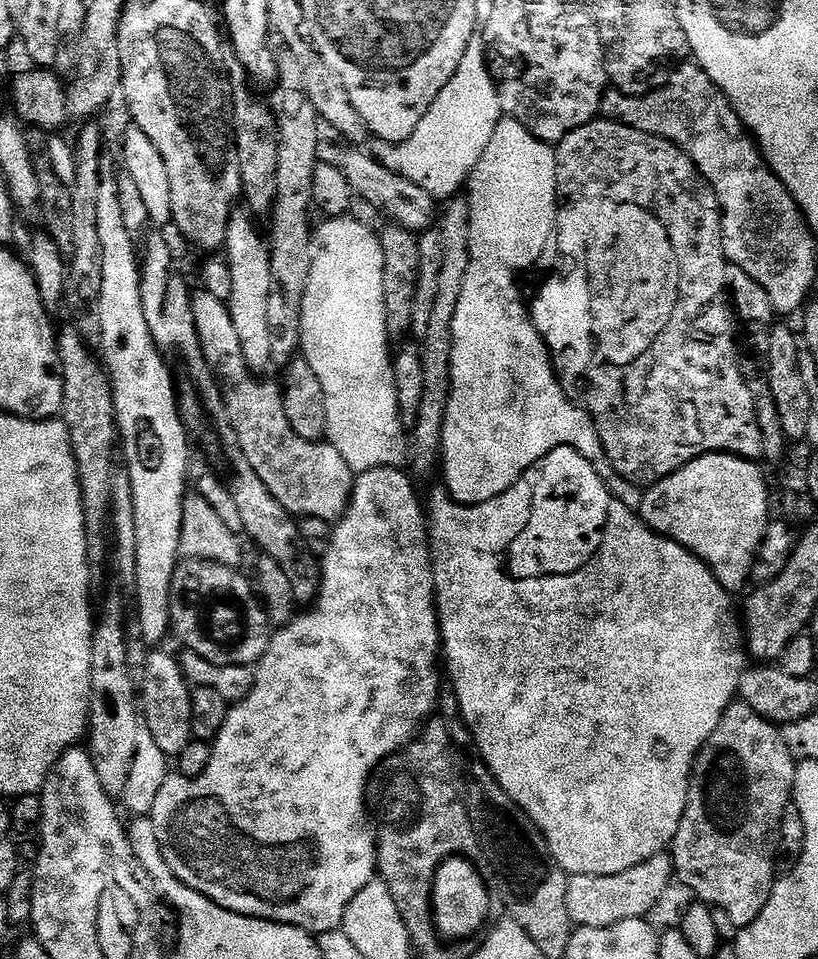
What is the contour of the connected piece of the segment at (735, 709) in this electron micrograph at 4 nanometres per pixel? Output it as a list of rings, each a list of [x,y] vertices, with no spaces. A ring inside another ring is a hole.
[[[734,702],[724,711],[724,717],[721,718],[720,725],[714,730],[712,737],[705,742],[704,748],[696,758],[696,767],[692,769],[692,779],[688,786],[688,805],[684,811],[682,822],[676,831],[676,836],[672,839],[670,845],[672,866],[678,880],[681,880],[696,895],[695,899],[711,906],[717,913],[724,912],[725,918],[733,924],[733,929],[749,928],[759,918],[762,910],[768,904],[772,887],[777,882],[776,860],[778,861],[780,846],[780,827],[786,810],[793,803],[792,791],[794,790],[797,763],[796,757],[792,755],[792,751],[786,746],[783,731],[771,720],[762,718],[749,704],[743,702]]]

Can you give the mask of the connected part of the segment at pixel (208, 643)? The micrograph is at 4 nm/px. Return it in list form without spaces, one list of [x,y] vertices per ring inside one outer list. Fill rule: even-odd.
[[[188,560],[187,562],[181,563],[179,565],[179,567],[177,567],[176,573],[174,574],[174,578],[172,579],[172,589],[170,590],[170,598],[172,599],[172,601],[170,602],[170,614],[172,615],[172,628],[174,629],[175,635],[176,635],[176,632],[177,632],[178,635],[180,635],[180,640],[181,640],[182,643],[184,643],[183,647],[185,649],[187,649],[187,651],[193,652],[194,654],[198,654],[202,658],[206,658],[206,662],[210,662],[211,664],[217,664],[218,666],[234,666],[235,664],[243,664],[245,666],[255,666],[255,665],[259,664],[260,659],[262,659],[263,656],[266,654],[266,650],[270,646],[270,642],[272,641],[272,638],[273,638],[273,635],[274,635],[274,628],[273,628],[273,625],[269,621],[268,613],[265,612],[264,605],[258,599],[257,593],[254,591],[253,585],[250,583],[250,580],[249,580],[250,585],[248,585],[247,578],[244,577],[242,573],[235,572],[235,570],[232,569],[232,568],[235,568],[235,567],[229,566],[227,563],[224,563],[224,562],[213,562],[211,560]],[[228,592],[236,592],[237,602],[240,603],[240,604],[244,604],[244,633],[241,634],[240,641],[238,641],[237,644],[236,644],[236,600]]]

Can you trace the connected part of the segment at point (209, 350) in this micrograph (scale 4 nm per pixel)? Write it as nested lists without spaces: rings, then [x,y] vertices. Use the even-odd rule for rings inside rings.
[[[200,290],[192,297],[194,310],[194,326],[198,332],[198,342],[202,346],[202,354],[206,362],[215,372],[220,385],[220,395],[224,397],[223,415],[228,416],[227,427],[236,435],[238,447],[242,454],[246,454],[246,462],[258,474],[262,486],[270,490],[270,494],[287,512],[296,518],[318,518],[329,522],[339,521],[348,509],[348,501],[352,498],[354,473],[350,466],[346,466],[346,458],[334,450],[334,446],[327,442],[313,442],[298,438],[286,418],[284,393],[281,385],[259,384],[252,369],[246,366],[242,358],[242,341],[238,338],[238,330],[234,330],[234,318],[228,313],[225,301],[214,298],[214,294]]]

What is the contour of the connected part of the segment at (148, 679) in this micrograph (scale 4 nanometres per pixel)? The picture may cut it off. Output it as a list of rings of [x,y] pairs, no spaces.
[[[156,650],[144,668],[144,684],[142,680],[142,720],[150,726],[150,734],[154,734],[154,742],[170,758],[179,758],[182,750],[191,744],[192,719],[190,718],[190,702],[192,688],[184,679],[184,671],[180,668],[179,659],[168,652]]]

